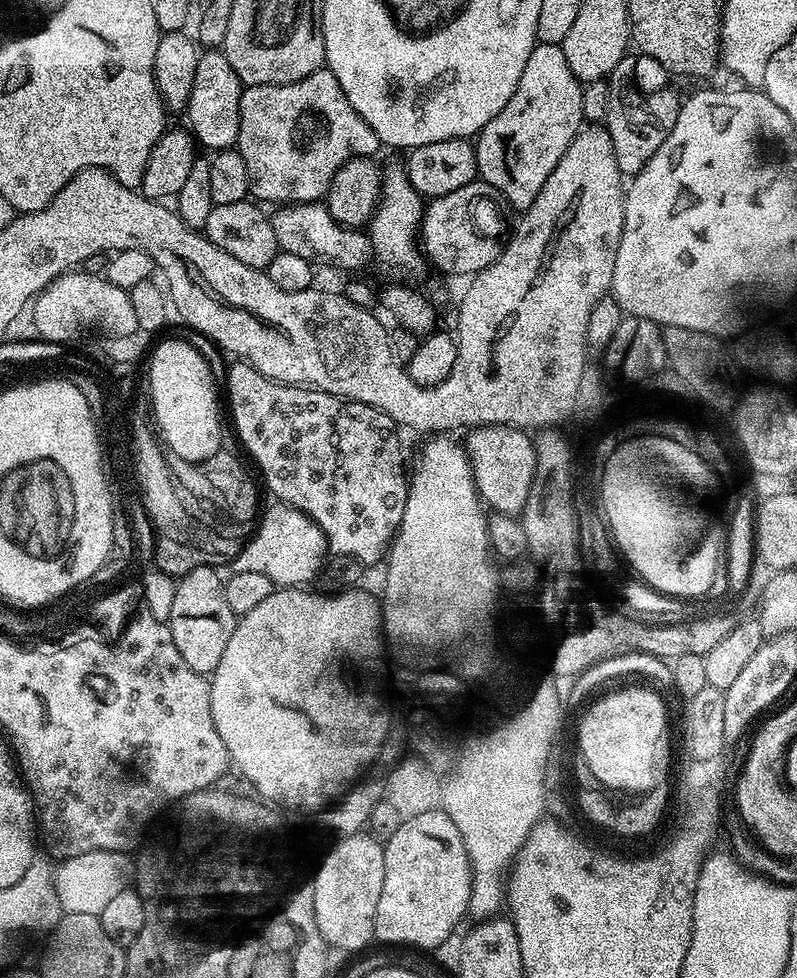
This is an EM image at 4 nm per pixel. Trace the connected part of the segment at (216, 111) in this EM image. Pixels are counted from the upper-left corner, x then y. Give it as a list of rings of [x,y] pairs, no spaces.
[[[205,51],[198,62],[198,70],[194,73],[194,90],[190,90],[186,109],[187,127],[201,149],[219,150],[235,145],[238,138],[241,91],[238,74],[234,74],[230,62],[226,62],[223,51]]]

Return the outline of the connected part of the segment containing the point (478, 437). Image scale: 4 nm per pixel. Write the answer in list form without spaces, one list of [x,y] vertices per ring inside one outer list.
[[[505,424],[474,428],[467,436],[465,451],[481,501],[495,513],[512,517],[521,515],[536,473],[537,456],[533,437],[525,429],[511,428]]]

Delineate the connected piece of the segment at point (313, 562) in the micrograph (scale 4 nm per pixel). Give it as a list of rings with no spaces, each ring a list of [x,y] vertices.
[[[272,502],[268,509],[263,509],[258,520],[258,527],[253,531],[249,541],[232,561],[232,572],[249,572],[266,574],[273,586],[281,588],[299,588],[308,586],[320,572],[324,556],[329,555],[328,543],[322,530],[304,512],[289,504]]]

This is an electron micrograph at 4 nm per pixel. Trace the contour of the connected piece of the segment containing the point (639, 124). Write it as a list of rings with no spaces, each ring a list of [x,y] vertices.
[[[625,54],[622,62],[608,77],[610,90],[610,106],[606,127],[610,134],[610,142],[614,142],[614,158],[618,162],[621,177],[631,178],[658,154],[658,146],[666,142],[670,130],[674,130],[674,122],[678,122],[678,114],[682,103],[668,88],[660,88],[657,92],[639,92],[636,89],[636,60],[632,54]]]

